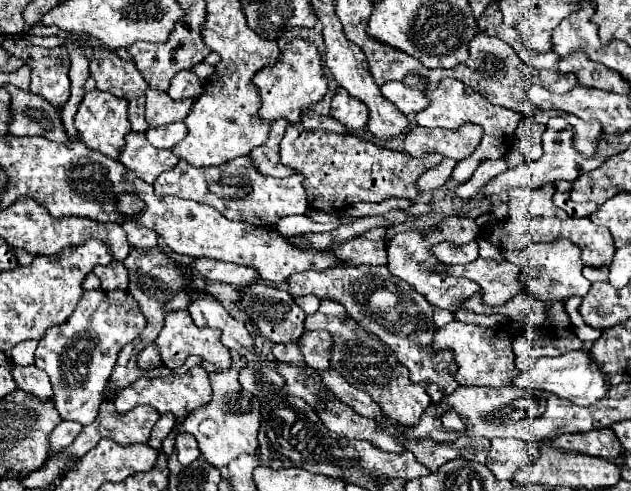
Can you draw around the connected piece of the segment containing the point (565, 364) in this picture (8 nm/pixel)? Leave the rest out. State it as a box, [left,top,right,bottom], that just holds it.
[512,349,610,407]

